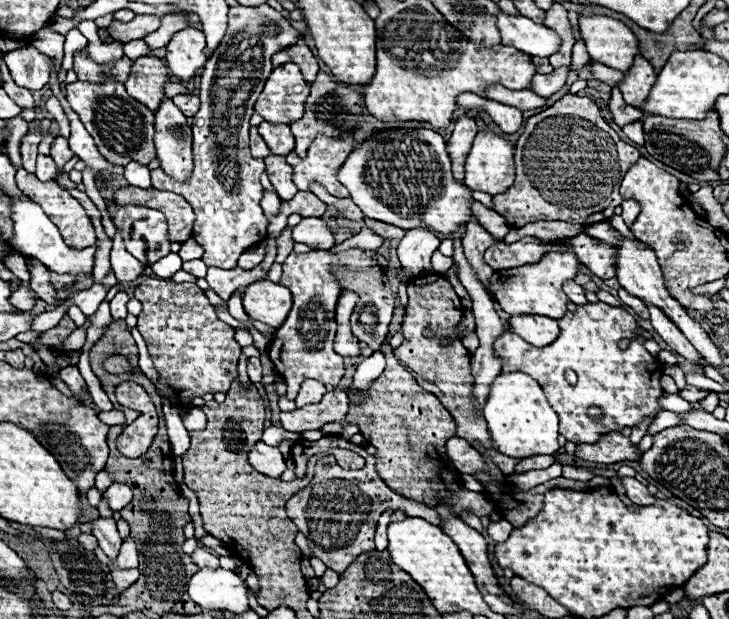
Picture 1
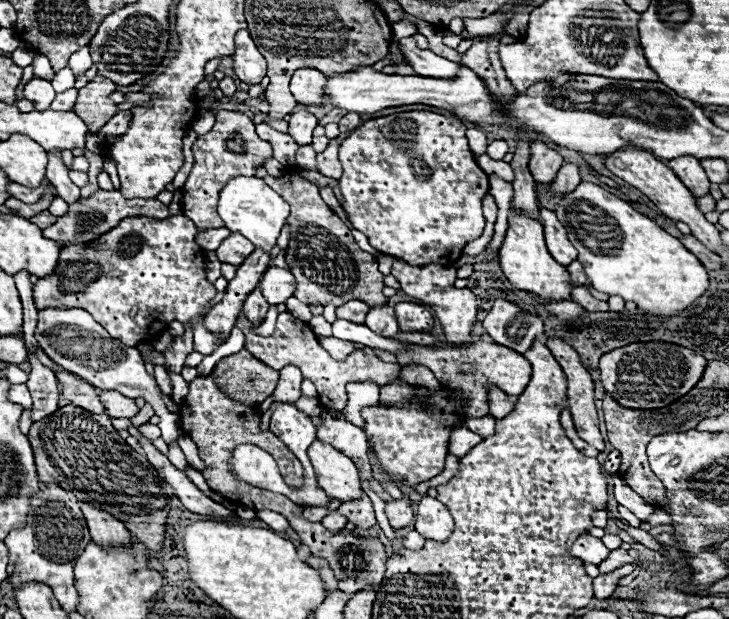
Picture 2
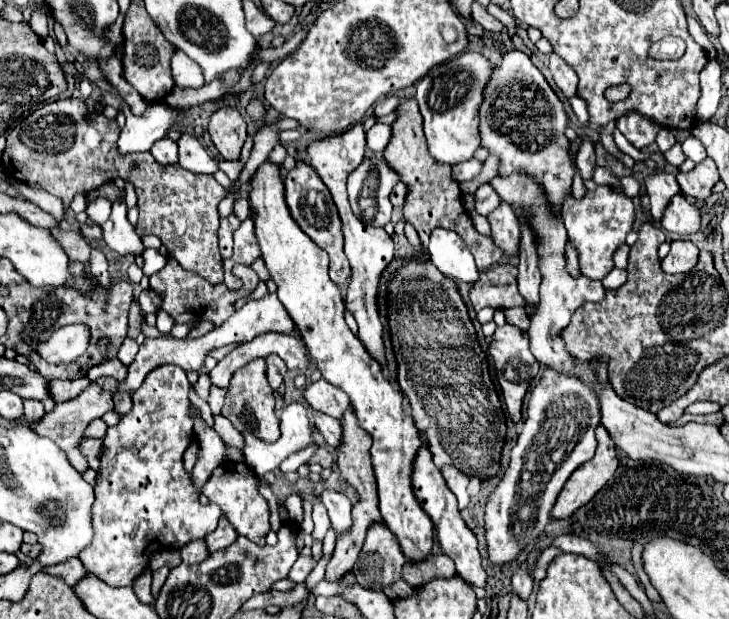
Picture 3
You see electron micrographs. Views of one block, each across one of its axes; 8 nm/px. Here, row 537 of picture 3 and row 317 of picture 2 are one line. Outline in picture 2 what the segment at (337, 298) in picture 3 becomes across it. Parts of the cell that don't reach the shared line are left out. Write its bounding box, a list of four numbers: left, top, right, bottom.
[394,302,434,330]

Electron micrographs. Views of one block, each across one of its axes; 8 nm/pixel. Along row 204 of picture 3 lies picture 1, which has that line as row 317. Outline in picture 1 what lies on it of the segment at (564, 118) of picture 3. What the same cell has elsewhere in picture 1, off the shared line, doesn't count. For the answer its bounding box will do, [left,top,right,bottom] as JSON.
[490,252,578,318]

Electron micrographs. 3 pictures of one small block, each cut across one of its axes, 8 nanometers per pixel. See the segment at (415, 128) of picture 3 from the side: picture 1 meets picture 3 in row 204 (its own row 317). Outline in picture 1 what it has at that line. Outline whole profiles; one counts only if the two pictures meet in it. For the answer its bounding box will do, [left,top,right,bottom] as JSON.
[394,278,492,448]

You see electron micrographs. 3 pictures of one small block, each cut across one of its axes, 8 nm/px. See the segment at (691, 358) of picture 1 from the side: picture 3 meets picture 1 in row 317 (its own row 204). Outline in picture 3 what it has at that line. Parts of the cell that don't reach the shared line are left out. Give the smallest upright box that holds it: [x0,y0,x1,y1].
[644,170,678,220]

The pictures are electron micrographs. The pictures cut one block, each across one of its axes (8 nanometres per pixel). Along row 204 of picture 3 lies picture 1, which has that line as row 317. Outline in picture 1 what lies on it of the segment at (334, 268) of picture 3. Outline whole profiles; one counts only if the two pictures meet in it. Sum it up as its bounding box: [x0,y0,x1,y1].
[270,248,376,400]

